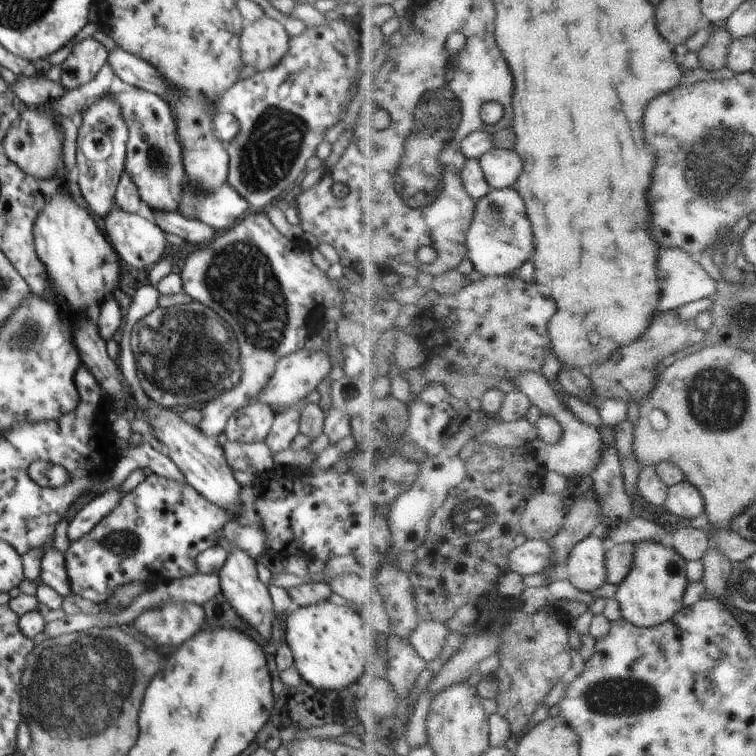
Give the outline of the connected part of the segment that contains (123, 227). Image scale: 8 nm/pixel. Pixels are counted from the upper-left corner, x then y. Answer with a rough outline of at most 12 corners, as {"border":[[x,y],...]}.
{"border":[[114,206],[104,228],[119,259],[149,271],[169,252],[164,231]]}

